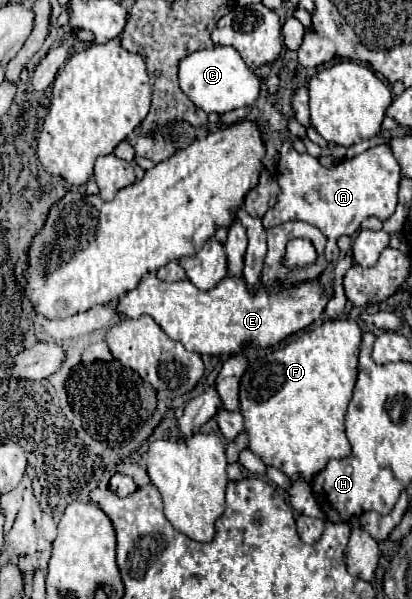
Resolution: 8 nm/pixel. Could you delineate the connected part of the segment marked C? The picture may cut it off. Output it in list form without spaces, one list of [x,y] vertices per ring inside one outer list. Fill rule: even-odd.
[[[213,46],[191,52],[179,62],[179,86],[187,94],[187,98],[203,112],[225,114],[235,108],[251,106],[259,96],[261,82],[245,66],[245,62],[233,46]]]

